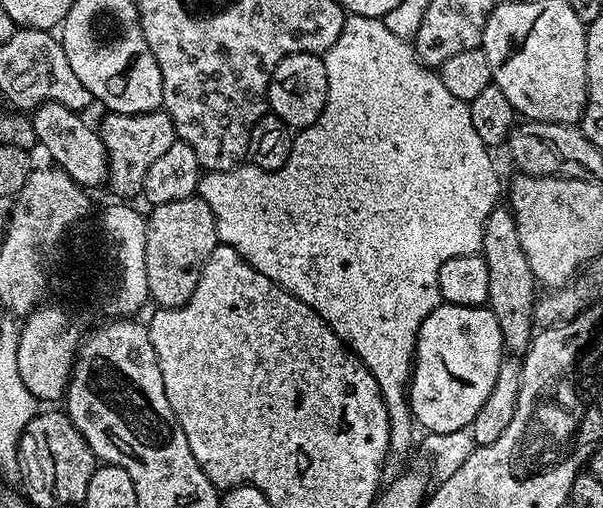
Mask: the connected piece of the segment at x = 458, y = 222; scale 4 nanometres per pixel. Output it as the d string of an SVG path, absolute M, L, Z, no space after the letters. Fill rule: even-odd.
M354 17L342 30L335 45L323 54L325 69L330 72L335 71L335 77L331 82L331 94L335 99L335 105L328 116L306 125L302 129L305 131L296 135L293 154L287 160L285 167L282 170L261 170L256 164L245 164L232 172L209 172L202 177L199 187L200 197L205 199L205 203L215 216L218 239L226 246L234 246L245 257L246 262L250 262L259 272L263 272L273 282L278 282L290 294L294 294L301 302L310 306L337 333L337 337L360 358L361 363L377 377L379 388L389 406L389 451L385 457L385 466L381 469L381 477L386 483L394 482L401 475L403 467L408 463L405 461L413 450L413 437L419 433L413 410L409 407L409 383L411 367L415 361L417 333L421 330L425 317L443 302L437 277L443 264L447 264L455 256L476 254L484 249L485 225L496 207L495 202L501 188L497 180L497 170L490 156L492 153L485 147L483 140L479 140L479 132L475 132L471 124L468 103L451 96L451 92L447 92L447 84L443 84L440 73L433 71L432 74L413 55L413 50L409 45L406 39L391 32L382 19ZM353 98L371 98L377 104L377 130L387 128L387 138L379 136L377 138L379 144L361 142L361 139L357 138L357 126L355 126L355 132L351 128L341 126L341 123L344 123L349 116L348 111Z

